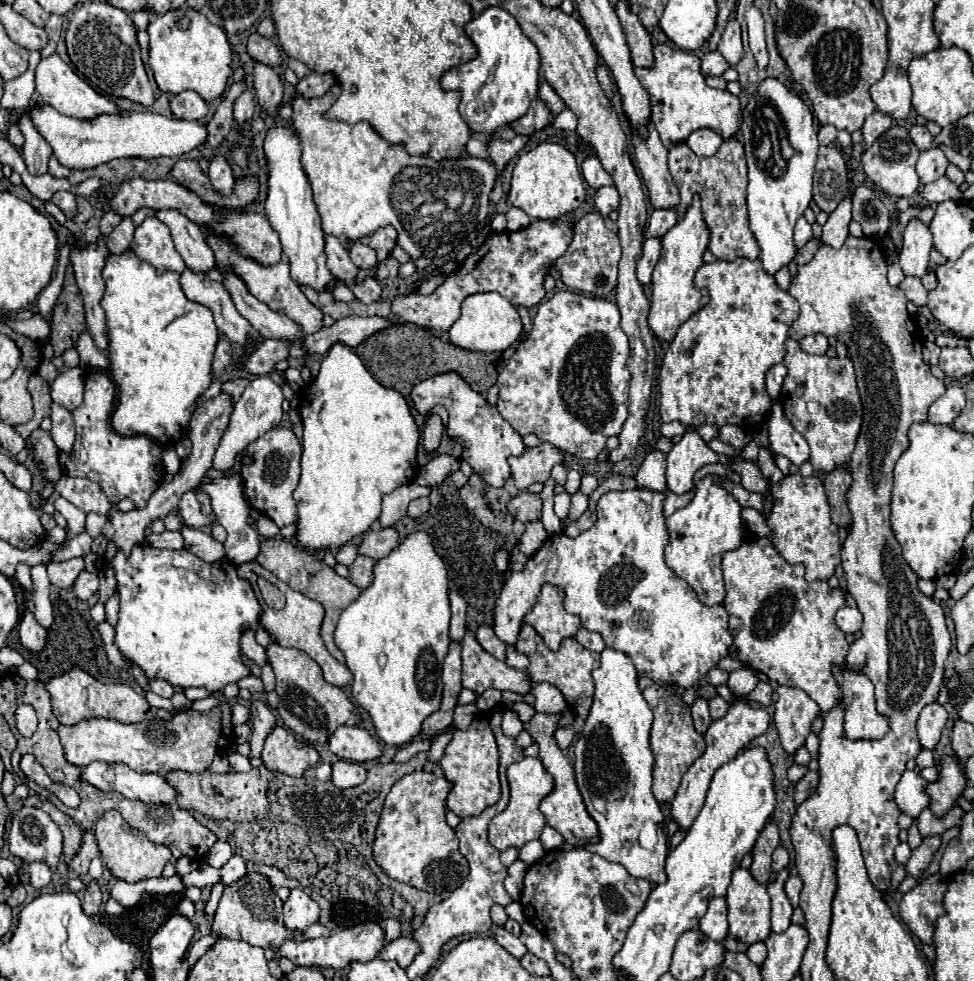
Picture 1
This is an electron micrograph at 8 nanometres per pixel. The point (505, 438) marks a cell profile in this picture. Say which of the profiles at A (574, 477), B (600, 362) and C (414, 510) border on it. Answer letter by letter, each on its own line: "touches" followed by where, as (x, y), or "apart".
A: apart
B: touches (508, 422)
C: apart

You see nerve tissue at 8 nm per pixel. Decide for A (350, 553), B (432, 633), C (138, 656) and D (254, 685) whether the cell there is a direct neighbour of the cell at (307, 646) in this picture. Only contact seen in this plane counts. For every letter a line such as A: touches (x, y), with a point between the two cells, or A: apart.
A: apart
B: touches (351, 673)
C: touches (241, 577)
D: apart

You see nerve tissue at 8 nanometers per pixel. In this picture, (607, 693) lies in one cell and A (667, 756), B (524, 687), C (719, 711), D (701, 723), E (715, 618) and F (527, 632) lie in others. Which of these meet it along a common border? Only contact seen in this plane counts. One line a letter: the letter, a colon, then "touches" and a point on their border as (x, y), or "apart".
A: touches (649, 739)
B: apart
C: apart
D: apart
E: touches (626, 655)
F: touches (594, 687)

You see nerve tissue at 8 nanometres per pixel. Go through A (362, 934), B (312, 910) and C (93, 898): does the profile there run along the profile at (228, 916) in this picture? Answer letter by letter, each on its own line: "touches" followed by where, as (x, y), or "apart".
A: touches (293, 940)
B: touches (284, 922)
C: apart

